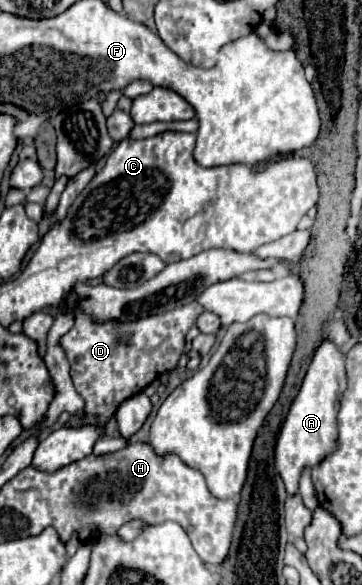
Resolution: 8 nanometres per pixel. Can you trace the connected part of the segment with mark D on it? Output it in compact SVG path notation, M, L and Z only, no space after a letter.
M190 303L136 323L92 323L92 319L76 315L76 323L60 339L60 347L70 363L72 383L86 403L76 415L86 413L88 417L84 421L70 419L70 425L98 423L104 427L124 399L144 391L156 377L174 369L184 353L184 337L202 309L200 303Z

